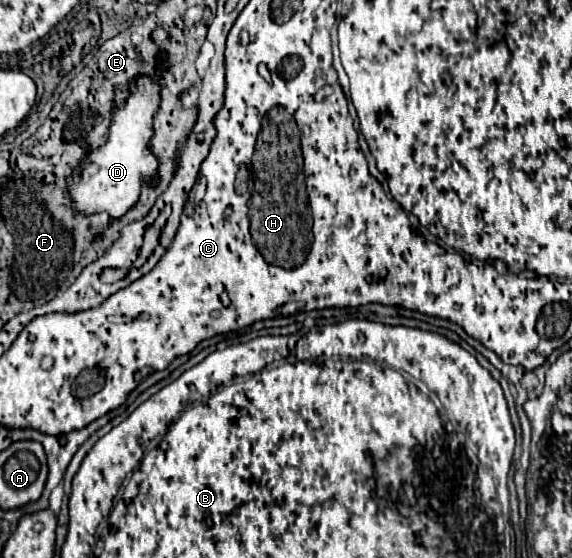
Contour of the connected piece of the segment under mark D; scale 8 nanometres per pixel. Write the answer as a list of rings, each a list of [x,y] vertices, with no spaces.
[[[160,51],[156,55],[156,71],[154,75],[138,75],[132,83],[130,83],[130,93],[128,97],[124,99],[124,105],[116,105],[112,109],[112,121],[110,121],[110,127],[108,127],[108,139],[104,145],[96,147],[94,151],[88,151],[86,157],[82,157],[80,161],[80,169],[76,175],[72,177],[66,177],[66,187],[68,187],[68,195],[70,195],[70,207],[74,213],[80,213],[80,215],[96,215],[96,213],[102,213],[106,211],[108,217],[110,217],[110,225],[120,219],[122,215],[126,215],[140,199],[140,193],[142,193],[142,185],[148,183],[150,187],[156,185],[158,181],[158,167],[160,167],[160,161],[158,157],[150,151],[150,139],[154,137],[154,117],[160,109],[160,91],[162,91],[162,85],[160,85],[160,79],[168,73],[168,65],[166,65],[166,53]]]

